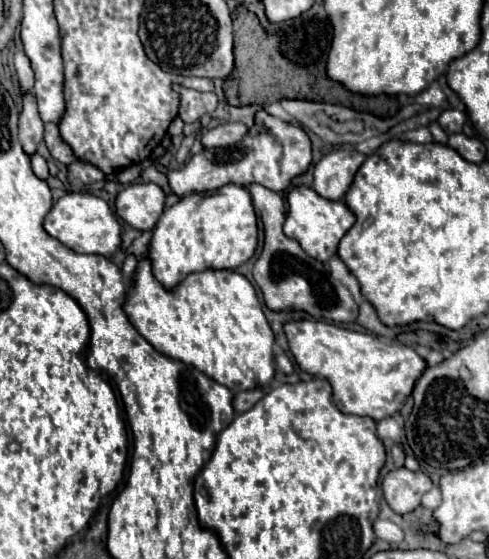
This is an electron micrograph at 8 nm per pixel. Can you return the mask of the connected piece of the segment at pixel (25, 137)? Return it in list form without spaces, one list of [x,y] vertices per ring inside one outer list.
[[[33,94],[23,96],[23,112],[19,116],[19,142],[25,154],[35,154],[43,140],[43,120],[37,112],[37,102]]]

